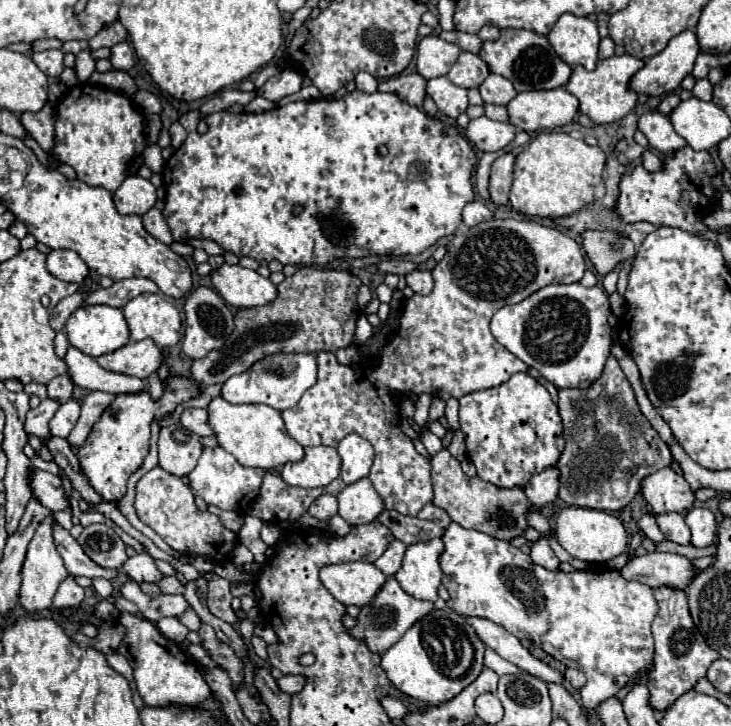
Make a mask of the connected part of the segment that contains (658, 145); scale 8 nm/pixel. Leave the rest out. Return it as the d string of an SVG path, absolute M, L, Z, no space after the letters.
M647 112L639 118L639 130L647 136L649 146L655 148L657 152L669 156L675 154L677 150L685 148L687 142L685 138L681 138L673 126L671 120L659 112Z

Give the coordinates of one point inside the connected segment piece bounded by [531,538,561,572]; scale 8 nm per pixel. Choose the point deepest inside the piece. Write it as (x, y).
(541, 554)

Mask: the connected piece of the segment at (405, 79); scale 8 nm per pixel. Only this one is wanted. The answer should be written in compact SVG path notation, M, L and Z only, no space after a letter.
M419 74L409 76L393 76L387 80L379 80L379 92L391 92L399 96L403 102L421 108L425 100L425 84L427 80Z

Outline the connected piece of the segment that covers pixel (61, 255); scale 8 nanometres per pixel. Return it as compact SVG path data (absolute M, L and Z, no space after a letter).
M61 248L51 250L47 254L47 270L63 282L77 282L77 284L81 284L89 274L87 264L79 258L77 252Z

